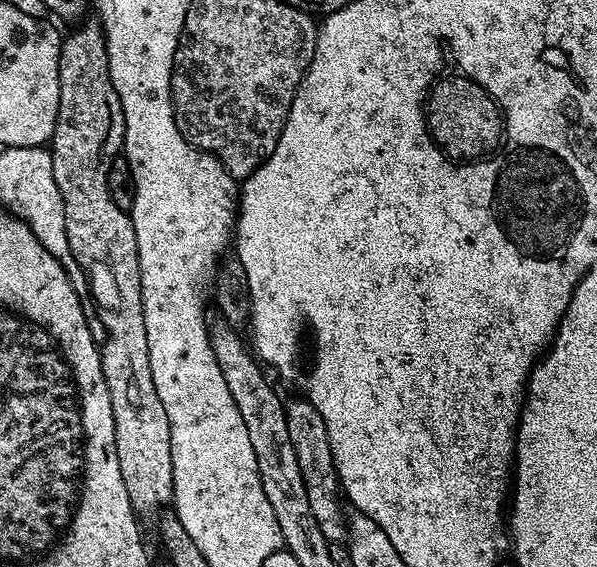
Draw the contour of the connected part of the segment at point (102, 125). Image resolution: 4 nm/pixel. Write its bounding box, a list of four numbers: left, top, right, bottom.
[51,26,173,517]

